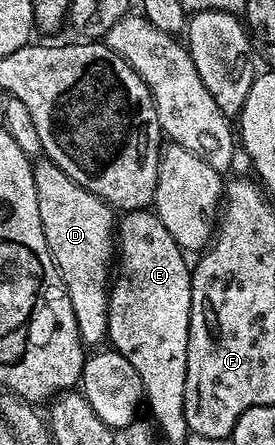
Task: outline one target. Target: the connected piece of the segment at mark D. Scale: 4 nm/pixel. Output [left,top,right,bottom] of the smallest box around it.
[33,161,115,345]

